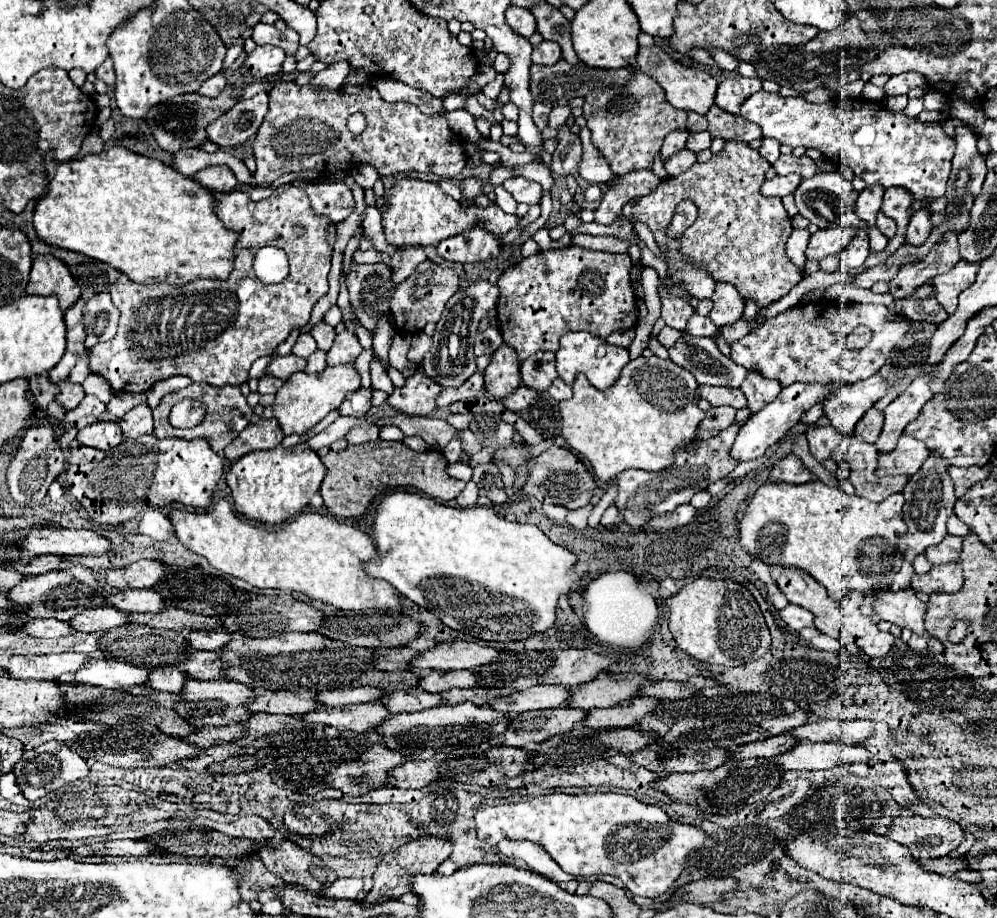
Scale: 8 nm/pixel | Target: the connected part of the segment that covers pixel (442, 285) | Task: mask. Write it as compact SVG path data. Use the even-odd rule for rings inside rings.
M430 260L422 262L416 272L412 272L402 284L396 286L394 300L390 300L392 310L392 322L398 334L416 334L424 330L428 322L438 322L440 314L446 306L446 302L454 296L458 290L458 276L452 268L442 268Z

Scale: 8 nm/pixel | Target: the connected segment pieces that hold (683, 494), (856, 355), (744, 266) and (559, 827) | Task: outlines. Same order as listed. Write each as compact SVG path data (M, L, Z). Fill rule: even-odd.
M734 424L726 430L722 430L716 438L702 440L690 448L690 452L678 452L674 464L666 468L666 472L642 472L642 470L626 470L616 478L618 484L618 496L614 500L614 506L620 510L626 524L632 528L646 526L648 520L652 520L658 514L672 512L680 504L688 504L690 498L706 490L712 482L724 478L730 474L736 464L730 460L730 448L734 444L734 436L738 434L740 424Z
M822 302L818 304L800 304L794 308L788 308L786 312L768 318L764 324L760 324L758 328L754 328L754 332L746 334L744 338L740 338L738 342L730 344L730 358L744 366L746 370L756 370L758 374L762 374L764 378L774 378L778 380L782 386L794 384L794 382L804 382L804 384L852 384L864 378L870 378L872 374L876 374L886 358L890 356L892 348L896 346L896 342L910 330L910 320L908 318L900 318L896 322L888 320L888 308L886 306L878 306L878 304L850 304L850 306L838 306L838 304L830 304L826 302L822 306ZM856 326L868 326L872 332L870 342L860 348L860 350L850 350L846 344L846 336L856 328Z
M726 142L724 150L714 154L706 164L694 164L690 170L676 178L666 178L652 194L642 196L638 204L634 206L636 218L640 218L644 224L650 226L654 238L658 244L664 244L664 228L670 224L676 206L682 200L692 200L698 208L698 218L696 218L696 230L686 230L682 234L682 252L690 256L690 260L704 264L712 278L716 282L728 282L732 284L740 296L756 300L760 308L770 306L772 302L780 300L790 292L792 286L796 286L802 280L800 268L796 268L790 258L786 256L786 240L792 234L792 224L790 216L786 214L782 200L780 198L766 198L760 194L760 186L764 182L764 172L770 168L762 156L758 156L758 150L748 148L748 144L742 142Z
M546 794L536 796L518 804L502 804L490 806L476 814L476 834L480 840L496 846L500 840L530 840L546 848L546 852L556 860L556 864L574 876L590 878L598 874L610 874L624 882L624 886L634 896L654 898L658 894L668 892L676 878L682 874L686 866L686 856L700 848L706 840L706 834L700 828L684 826L666 816L660 806L642 804L640 800L624 794Z

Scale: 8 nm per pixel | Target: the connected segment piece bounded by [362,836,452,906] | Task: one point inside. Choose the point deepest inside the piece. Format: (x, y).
(392, 877)

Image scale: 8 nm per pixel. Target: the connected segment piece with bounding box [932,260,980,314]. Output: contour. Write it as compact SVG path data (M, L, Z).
M960 260L952 270L944 272L932 280L936 298L948 314L952 314L956 310L958 294L976 280L978 268L980 268L980 264L966 264L964 260Z

